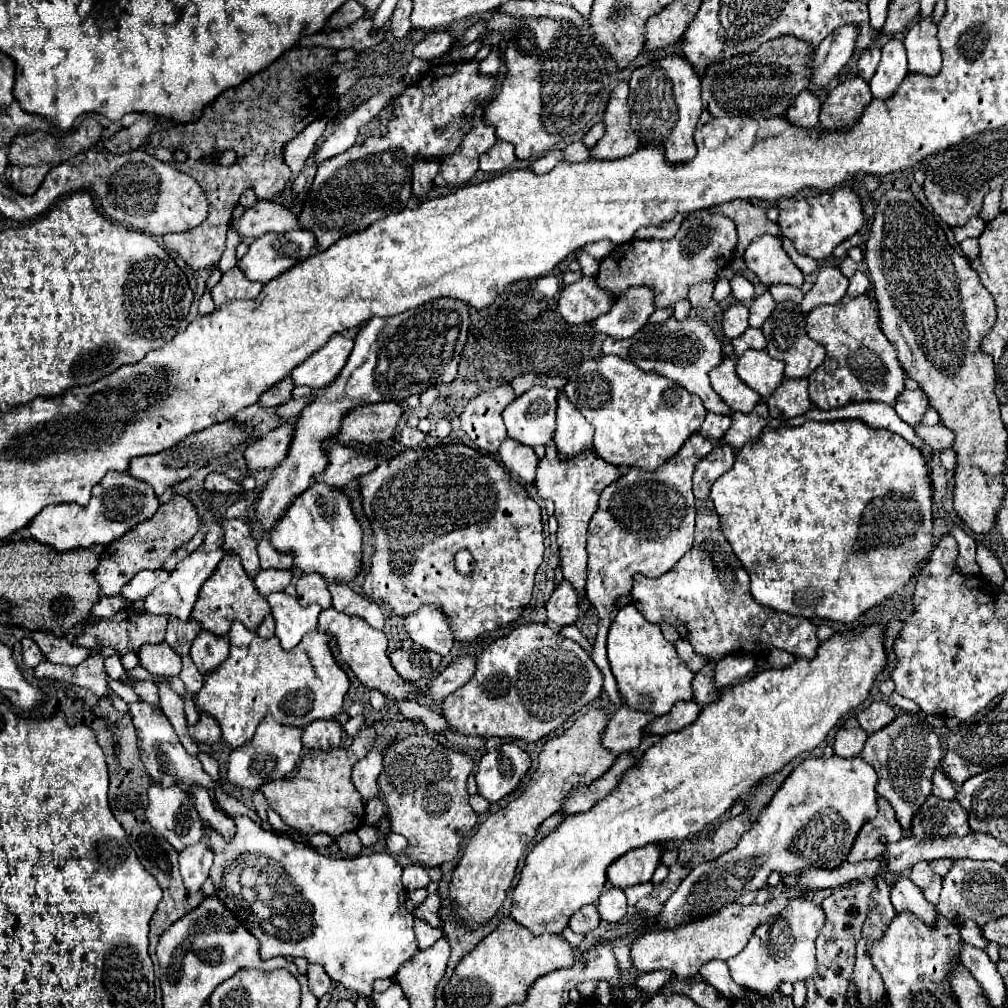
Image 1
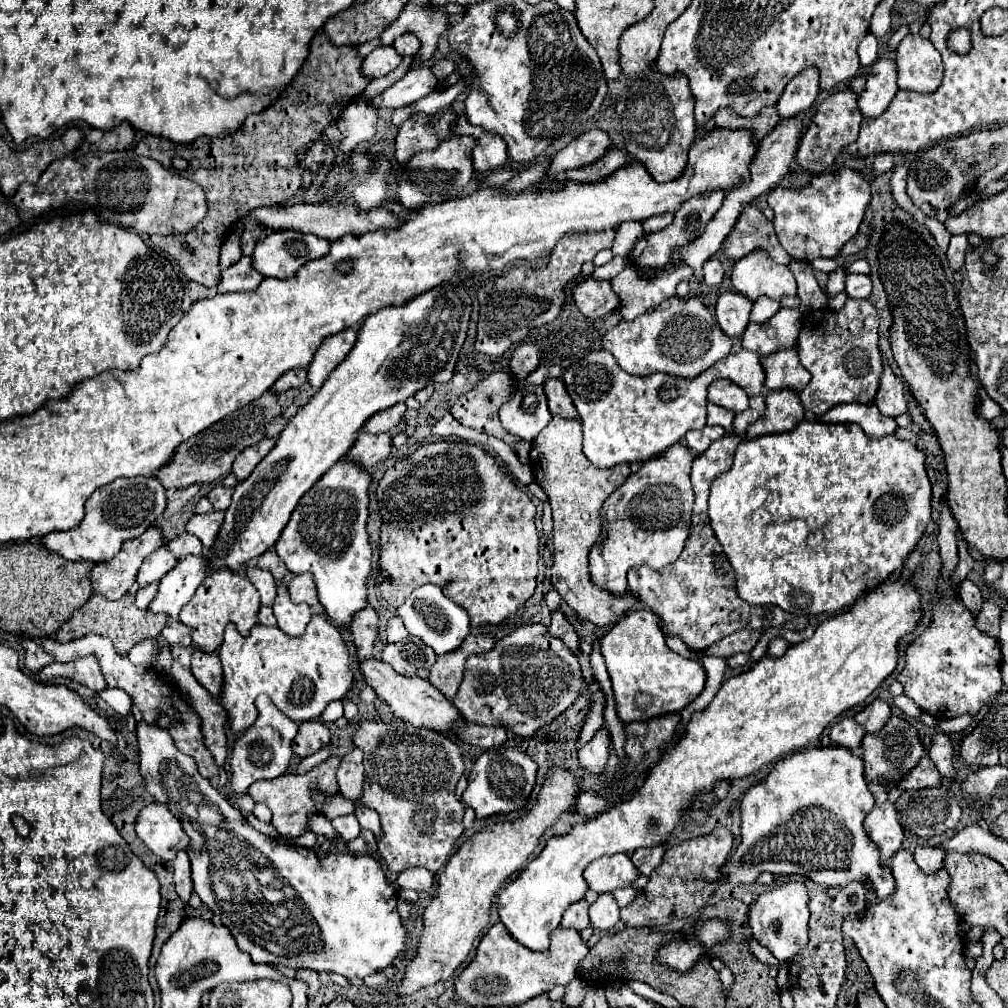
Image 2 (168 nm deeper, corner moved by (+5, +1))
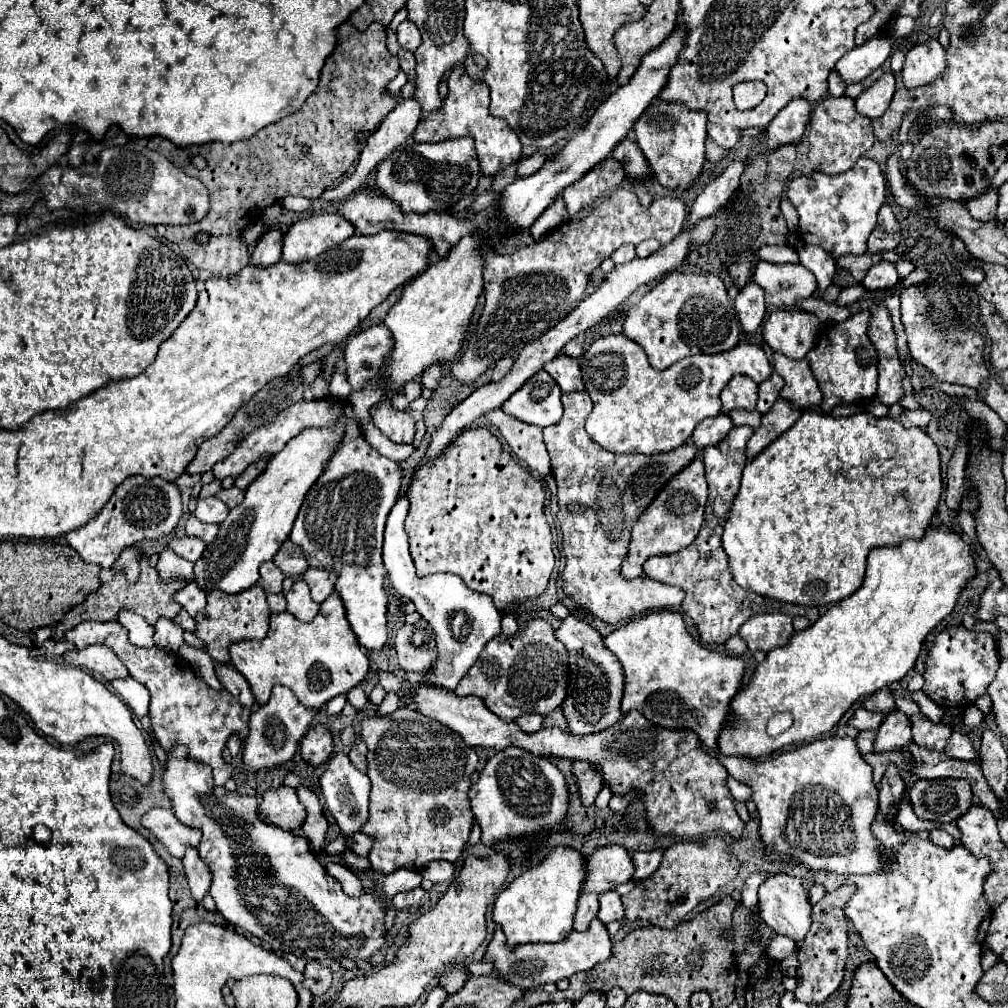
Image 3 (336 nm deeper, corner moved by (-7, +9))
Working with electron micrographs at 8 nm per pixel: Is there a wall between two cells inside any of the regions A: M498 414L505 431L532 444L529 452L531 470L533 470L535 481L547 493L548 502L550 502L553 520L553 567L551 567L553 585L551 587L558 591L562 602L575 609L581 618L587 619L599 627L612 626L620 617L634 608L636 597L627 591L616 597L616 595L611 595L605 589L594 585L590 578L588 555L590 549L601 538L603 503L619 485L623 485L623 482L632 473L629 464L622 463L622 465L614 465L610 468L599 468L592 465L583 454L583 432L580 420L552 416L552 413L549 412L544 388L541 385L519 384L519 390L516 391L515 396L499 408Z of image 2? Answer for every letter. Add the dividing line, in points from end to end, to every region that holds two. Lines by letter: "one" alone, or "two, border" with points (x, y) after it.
A: two, border (552, 416), (542, 429), (531, 442)

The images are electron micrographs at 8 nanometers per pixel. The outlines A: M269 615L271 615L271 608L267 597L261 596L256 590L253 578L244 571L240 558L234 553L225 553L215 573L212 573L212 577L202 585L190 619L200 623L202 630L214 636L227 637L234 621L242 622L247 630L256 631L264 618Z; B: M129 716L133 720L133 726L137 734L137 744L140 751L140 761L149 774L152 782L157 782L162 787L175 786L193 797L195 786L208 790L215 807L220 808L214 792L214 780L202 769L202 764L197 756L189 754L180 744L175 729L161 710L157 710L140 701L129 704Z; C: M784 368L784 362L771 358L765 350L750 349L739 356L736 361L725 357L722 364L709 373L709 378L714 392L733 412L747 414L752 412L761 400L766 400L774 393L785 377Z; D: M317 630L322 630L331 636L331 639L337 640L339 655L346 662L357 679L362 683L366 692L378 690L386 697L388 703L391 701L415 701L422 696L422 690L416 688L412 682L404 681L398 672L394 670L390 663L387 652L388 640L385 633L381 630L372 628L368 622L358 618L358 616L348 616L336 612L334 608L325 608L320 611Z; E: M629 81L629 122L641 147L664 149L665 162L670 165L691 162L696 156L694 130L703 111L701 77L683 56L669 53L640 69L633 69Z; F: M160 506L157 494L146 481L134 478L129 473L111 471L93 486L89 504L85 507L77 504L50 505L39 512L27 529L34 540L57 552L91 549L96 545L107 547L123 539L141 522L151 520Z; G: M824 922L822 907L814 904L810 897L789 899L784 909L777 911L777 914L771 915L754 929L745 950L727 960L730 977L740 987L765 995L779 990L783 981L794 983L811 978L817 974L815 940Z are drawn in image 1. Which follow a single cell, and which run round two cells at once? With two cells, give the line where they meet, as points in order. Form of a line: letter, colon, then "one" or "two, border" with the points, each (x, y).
A: one
B: one
C: two, border (735, 361), (735, 373), (762, 399)
D: one
E: one
F: one
G: one

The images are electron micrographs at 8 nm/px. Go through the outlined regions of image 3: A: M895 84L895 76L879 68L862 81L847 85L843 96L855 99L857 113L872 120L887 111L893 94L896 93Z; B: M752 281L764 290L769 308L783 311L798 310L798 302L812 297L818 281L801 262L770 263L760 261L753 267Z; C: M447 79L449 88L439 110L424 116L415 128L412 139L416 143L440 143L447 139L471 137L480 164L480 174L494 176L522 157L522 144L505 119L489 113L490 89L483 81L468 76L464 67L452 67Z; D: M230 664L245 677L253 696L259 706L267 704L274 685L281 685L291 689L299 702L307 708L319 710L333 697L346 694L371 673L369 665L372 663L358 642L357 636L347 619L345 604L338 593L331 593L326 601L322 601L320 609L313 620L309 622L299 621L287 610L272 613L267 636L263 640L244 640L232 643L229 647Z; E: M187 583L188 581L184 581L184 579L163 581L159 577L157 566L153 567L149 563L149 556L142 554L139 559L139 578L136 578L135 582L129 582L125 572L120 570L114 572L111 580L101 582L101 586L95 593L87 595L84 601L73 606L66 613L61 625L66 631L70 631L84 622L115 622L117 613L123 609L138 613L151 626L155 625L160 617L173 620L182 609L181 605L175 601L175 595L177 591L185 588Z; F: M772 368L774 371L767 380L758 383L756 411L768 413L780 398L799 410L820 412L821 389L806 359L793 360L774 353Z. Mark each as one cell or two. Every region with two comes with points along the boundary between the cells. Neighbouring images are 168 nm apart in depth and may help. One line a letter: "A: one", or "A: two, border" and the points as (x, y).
A: two, border (884, 72), (870, 85), (855, 99)
B: one
C: one
D: one
E: one
F: two, border (774, 371), (784, 380), (778, 395), (779, 397)

